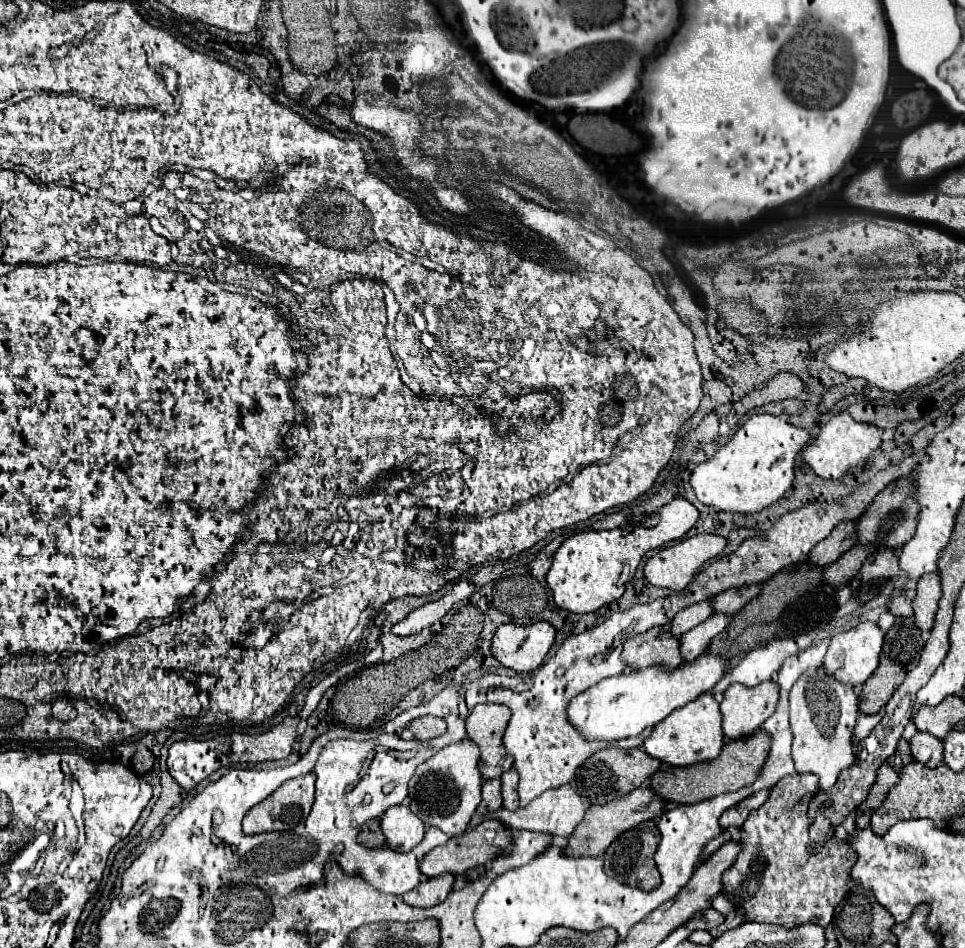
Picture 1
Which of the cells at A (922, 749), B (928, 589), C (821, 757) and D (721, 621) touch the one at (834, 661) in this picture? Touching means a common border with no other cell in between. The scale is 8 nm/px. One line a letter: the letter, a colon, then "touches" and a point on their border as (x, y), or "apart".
A: apart
B: apart
C: touches (837, 679)
D: apart

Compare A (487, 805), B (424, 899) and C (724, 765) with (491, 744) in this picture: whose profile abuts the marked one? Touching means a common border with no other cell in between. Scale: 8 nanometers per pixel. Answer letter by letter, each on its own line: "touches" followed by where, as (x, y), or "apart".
A: touches (491, 779)
B: apart
C: apart

